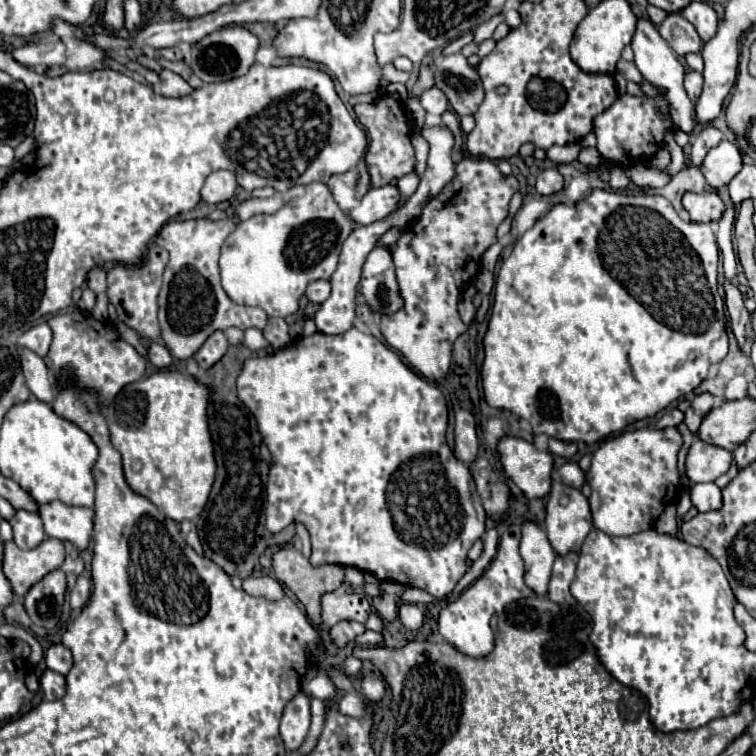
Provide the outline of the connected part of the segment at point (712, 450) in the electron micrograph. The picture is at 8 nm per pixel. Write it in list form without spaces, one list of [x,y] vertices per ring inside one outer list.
[[[695,439],[687,453],[685,471],[693,483],[715,481],[719,475],[729,471],[731,461],[733,461],[733,455],[727,449]]]

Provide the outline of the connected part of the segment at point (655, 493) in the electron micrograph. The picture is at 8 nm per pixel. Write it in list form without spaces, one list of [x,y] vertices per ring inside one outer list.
[[[643,427],[605,439],[593,453],[591,469],[587,471],[593,527],[607,535],[633,535],[653,529],[663,509],[677,501],[677,453],[681,445],[683,439],[677,427]]]

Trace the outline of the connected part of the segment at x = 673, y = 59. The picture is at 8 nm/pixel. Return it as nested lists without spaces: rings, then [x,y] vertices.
[[[639,19],[637,21],[637,31],[633,35],[633,41],[631,41],[631,49],[635,53],[635,65],[639,69],[639,73],[649,81],[653,83],[655,87],[661,87],[665,89],[665,97],[669,101],[669,107],[671,107],[671,117],[673,117],[673,123],[677,129],[685,131],[687,135],[693,133],[693,119],[691,119],[691,113],[693,113],[693,103],[689,101],[685,89],[683,89],[683,65],[679,61],[679,57],[673,53],[673,49],[667,45],[667,41],[659,35],[657,27],[649,21],[649,19]]]

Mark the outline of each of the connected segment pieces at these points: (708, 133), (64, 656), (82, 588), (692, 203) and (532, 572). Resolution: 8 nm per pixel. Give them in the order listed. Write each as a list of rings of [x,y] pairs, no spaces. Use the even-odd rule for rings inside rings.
[[[711,123],[705,125],[705,127],[697,133],[697,137],[693,139],[693,143],[691,143],[691,161],[693,161],[693,165],[695,165],[695,167],[701,167],[701,161],[703,161],[703,157],[707,155],[707,151],[709,151],[711,147],[719,145],[721,139],[723,139],[723,133],[721,133],[717,127],[713,127]]]
[[[61,643],[51,645],[45,651],[45,663],[47,663],[47,667],[51,667],[51,671],[57,671],[61,675],[67,675],[69,669],[71,669],[71,665],[73,665],[71,651],[67,647],[63,647]]]
[[[81,575],[75,583],[75,587],[71,589],[71,599],[69,599],[71,607],[81,609],[89,601],[89,595],[91,595],[91,581],[85,575]]]
[[[713,191],[711,193],[685,193],[683,207],[687,209],[691,221],[695,221],[695,223],[719,221],[719,217],[725,211],[723,201]]]
[[[523,523],[521,557],[525,561],[525,585],[535,595],[547,595],[555,553],[545,531],[535,523]]]

